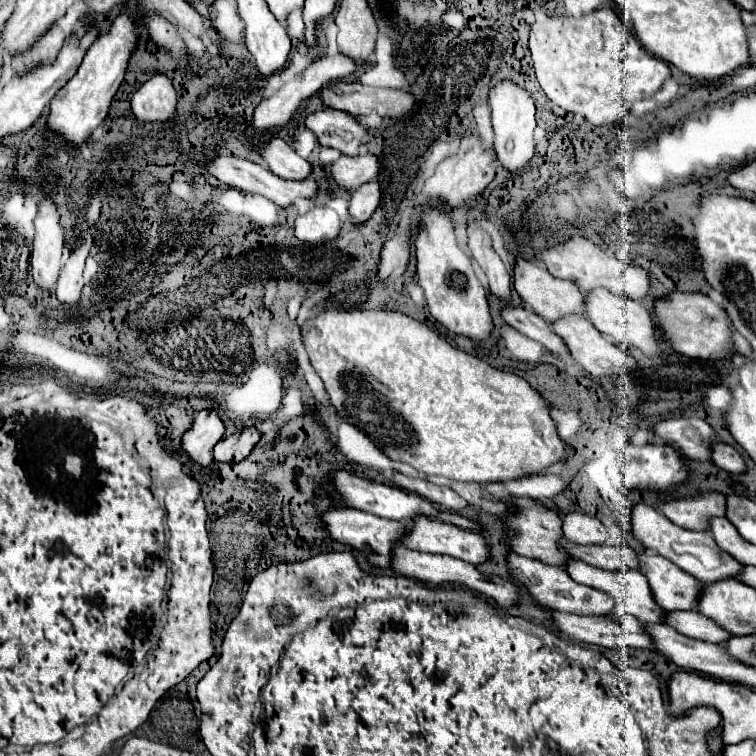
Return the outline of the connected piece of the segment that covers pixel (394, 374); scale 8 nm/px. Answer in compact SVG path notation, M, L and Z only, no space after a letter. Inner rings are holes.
M323 310L317 318L305 320L301 326L303 330L303 344L309 354L309 360L317 374L321 376L325 390L331 398L331 404L335 406L341 420L347 420L355 428L363 430L391 460L399 460L405 464L411 464L415 470L427 474L427 476L445 476L449 480L459 482L507 482L507 480L519 480L523 476L539 476L547 468L561 462L567 454L567 444L557 434L557 424L551 418L551 406L545 402L545 398L521 376L513 372L503 372L487 362L461 352L453 346L449 346L437 332L433 332L429 326L391 310Z

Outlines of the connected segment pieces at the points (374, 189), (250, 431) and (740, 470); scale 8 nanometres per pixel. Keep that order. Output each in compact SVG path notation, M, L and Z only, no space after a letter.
M377 182L363 184L357 192L353 192L353 198L349 204L353 222L357 224L365 222L377 210L379 202L381 202L381 186Z
M245 428L237 434L231 434L229 438L215 444L215 448L213 448L215 462L239 464L241 460L245 460L249 456L249 452L259 442L259 438L261 438L261 432L257 428Z
M721 440L713 442L713 462L719 468L733 472L733 474L745 474L747 472L747 466L745 466L745 460L741 458L741 454L733 446L729 446Z

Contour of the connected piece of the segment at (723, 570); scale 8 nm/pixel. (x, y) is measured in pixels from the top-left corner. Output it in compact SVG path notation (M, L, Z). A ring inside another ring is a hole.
M643 502L635 504L631 508L631 528L633 528L633 536L649 550L655 550L657 554L661 554L663 558L671 560L673 564L677 564L681 570L685 570L687 574L695 576L699 582L713 582L713 580L721 580L721 578L731 578L741 570L741 564L729 556L727 552L723 552L713 536L709 532L697 532L697 530L685 530L679 528L677 524L671 524L671 520L667 520L661 512L657 512L653 506L647 506ZM703 554L715 554L717 562L709 562L703 558Z

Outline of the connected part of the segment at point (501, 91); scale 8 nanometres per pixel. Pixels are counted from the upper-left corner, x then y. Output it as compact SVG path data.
M499 82L497 86L493 86L489 92L489 100L491 100L491 110L493 110L491 124L495 132L495 150L497 150L499 162L503 164L507 172L517 174L519 170L527 166L527 162L533 158L533 152L535 152L535 142L533 142L535 104L523 88L511 82Z

